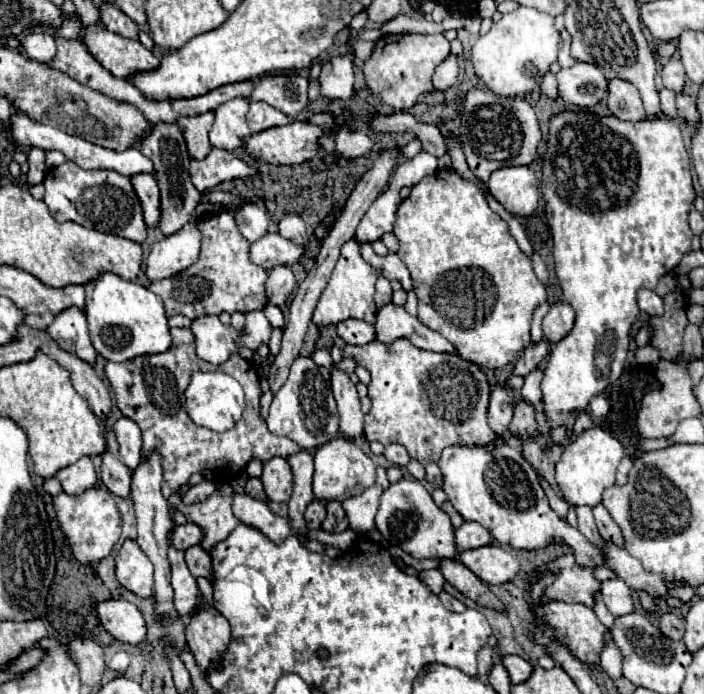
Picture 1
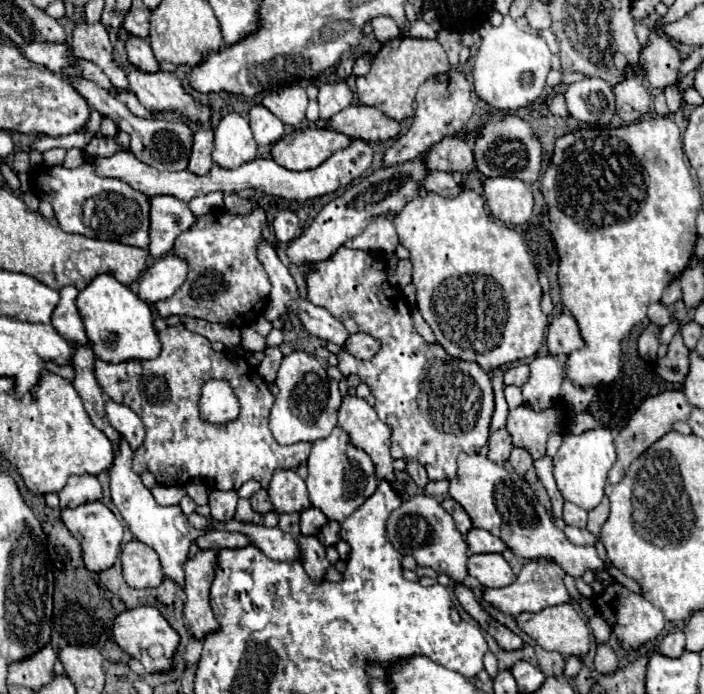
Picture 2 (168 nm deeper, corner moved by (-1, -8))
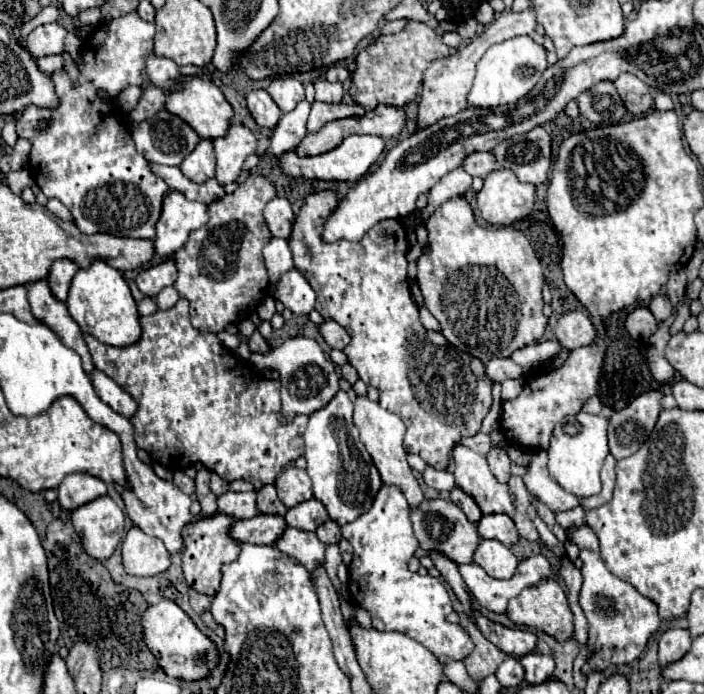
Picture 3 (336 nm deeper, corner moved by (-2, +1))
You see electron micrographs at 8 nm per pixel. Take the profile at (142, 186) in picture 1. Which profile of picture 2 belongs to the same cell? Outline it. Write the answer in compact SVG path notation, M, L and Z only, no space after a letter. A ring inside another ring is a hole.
M156 195L150 199L150 255L164 257L172 251L180 233L196 223L188 203L172 199L170 195Z

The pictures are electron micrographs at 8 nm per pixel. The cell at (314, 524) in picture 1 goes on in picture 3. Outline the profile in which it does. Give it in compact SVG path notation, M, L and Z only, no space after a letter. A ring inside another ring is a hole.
M315 498L289 508L285 514L285 522L297 530L315 530L325 520L329 520L329 514L325 506Z

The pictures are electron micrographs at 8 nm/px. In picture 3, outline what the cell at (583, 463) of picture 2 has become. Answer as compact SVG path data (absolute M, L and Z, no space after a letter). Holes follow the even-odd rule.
M585 412L561 420L553 430L551 446L547 452L549 452L549 472L563 490L575 494L577 498L599 494L601 492L599 470L603 466L605 456L609 454L607 420L603 416L593 416Z

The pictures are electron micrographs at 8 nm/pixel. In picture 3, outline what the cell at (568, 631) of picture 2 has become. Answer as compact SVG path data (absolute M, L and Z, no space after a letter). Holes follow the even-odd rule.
M555 580L541 582L541 586L523 590L517 598L511 598L511 600L509 600L509 608L507 608L505 614L507 614L515 624L541 630L541 632L553 636L557 642L567 642L567 640L573 636L573 612L571 612L571 608L569 608L565 590L563 590Z

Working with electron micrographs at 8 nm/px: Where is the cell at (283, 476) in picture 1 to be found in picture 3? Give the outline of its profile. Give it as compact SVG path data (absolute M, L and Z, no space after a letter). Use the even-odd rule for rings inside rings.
M289 464L283 468L283 472L275 480L275 488L277 488L277 496L281 498L281 502L287 508L293 508L293 506L313 498L311 480L309 480L307 472L297 468L295 464Z

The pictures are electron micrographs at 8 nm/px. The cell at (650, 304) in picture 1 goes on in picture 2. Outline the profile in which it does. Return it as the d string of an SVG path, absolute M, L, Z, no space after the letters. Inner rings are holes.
M652 303L652 305L648 307L648 319L650 319L654 325L664 327L664 325L668 325L668 323L672 321L672 315L670 315L670 311L668 311L662 303Z

